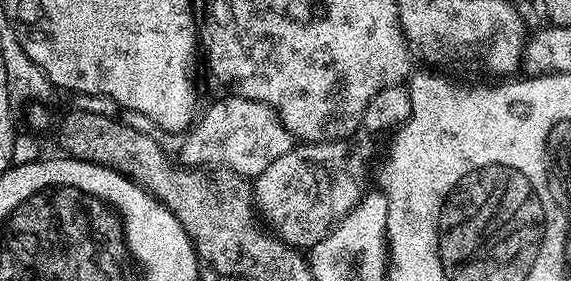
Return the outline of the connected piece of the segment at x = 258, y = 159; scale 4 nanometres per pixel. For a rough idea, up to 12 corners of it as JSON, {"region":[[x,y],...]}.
{"region":[[228,96],[184,135],[186,167],[256,176],[295,145],[267,103]]}

